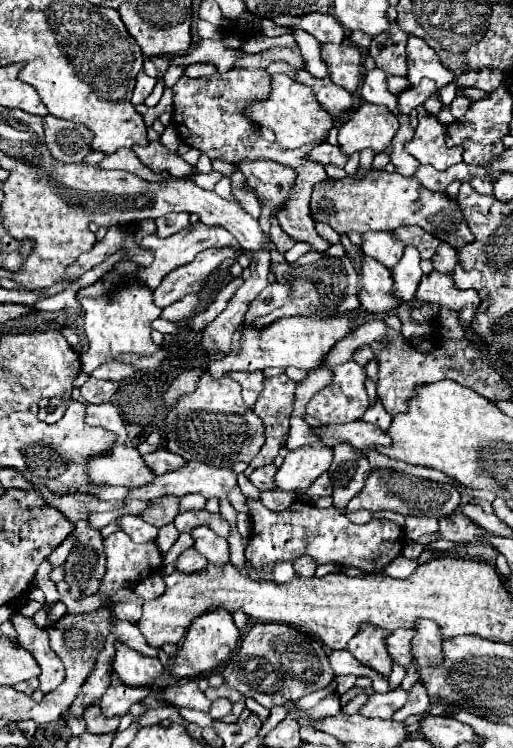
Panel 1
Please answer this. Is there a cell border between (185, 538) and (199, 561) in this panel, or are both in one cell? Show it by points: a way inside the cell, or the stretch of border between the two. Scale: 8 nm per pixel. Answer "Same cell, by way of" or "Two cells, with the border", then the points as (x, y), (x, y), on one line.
Two cells, with the border (164, 565), (173, 564), (185, 550), (193, 547)

